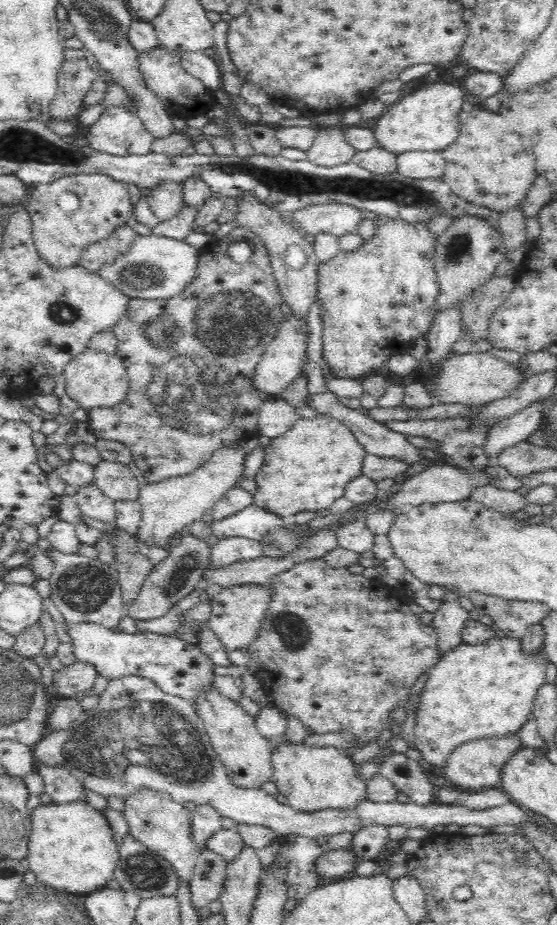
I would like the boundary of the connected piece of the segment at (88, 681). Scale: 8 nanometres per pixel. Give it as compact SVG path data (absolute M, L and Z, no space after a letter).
M77 661L74 665L63 667L54 672L53 685L59 696L66 698L82 693L88 693L98 678L98 671L92 664Z

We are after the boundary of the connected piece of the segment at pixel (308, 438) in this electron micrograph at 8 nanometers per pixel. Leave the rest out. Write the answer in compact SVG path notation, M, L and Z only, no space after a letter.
M319 415L312 420L298 419L290 430L272 439L265 449L262 467L253 480L256 494L252 504L266 507L282 519L292 520L297 512L329 509L338 498L345 496L345 486L362 474L367 456L356 436L338 420Z

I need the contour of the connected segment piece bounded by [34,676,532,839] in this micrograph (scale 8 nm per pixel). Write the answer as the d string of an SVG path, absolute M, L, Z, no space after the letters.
M124 676L111 680L102 694L99 703L71 722L66 730L47 733L46 736L34 745L35 760L48 764L60 765L68 769L82 785L96 794L107 796L136 796L140 790L157 790L167 793L174 802L186 804L192 802L196 805L213 806L222 818L232 818L237 823L266 826L271 828L280 839L288 834L304 835L308 838L320 838L342 832L358 832L365 826L405 826L406 828L434 828L437 824L447 827L448 830L460 828L468 824L482 826L489 829L492 826L517 826L532 820L531 813L517 803L506 803L488 810L472 810L467 806L444 805L435 801L433 804L420 805L412 801L409 803L394 802L360 802L354 810L341 808L328 808L314 812L298 812L290 805L282 804L266 793L264 789L242 788L236 786L228 776L224 763L218 758L212 746L212 741L206 732L204 723L194 708L193 702L168 694L156 686L149 678L143 676Z

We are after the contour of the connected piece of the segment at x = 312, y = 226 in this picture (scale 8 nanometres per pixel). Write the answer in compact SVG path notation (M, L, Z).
M330 202L310 204L289 214L308 234L328 233L339 236L354 234L364 220L362 209L349 204Z

